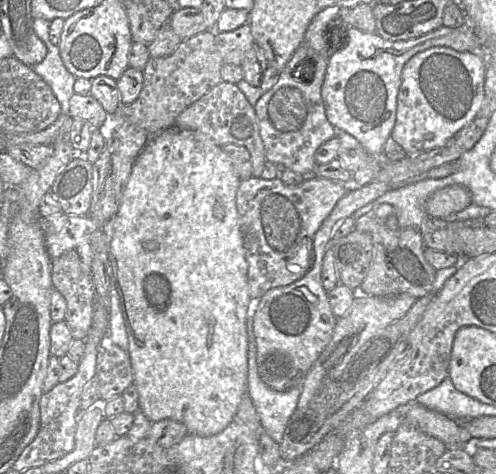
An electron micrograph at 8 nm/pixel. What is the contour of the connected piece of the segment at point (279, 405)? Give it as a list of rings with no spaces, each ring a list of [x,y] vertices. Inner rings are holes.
[[[255,303],[249,305],[247,313],[248,338],[248,394],[256,409],[261,425],[276,443],[280,444],[286,425],[297,408],[301,386],[285,392],[269,388],[259,377],[256,360],[256,339],[253,332]]]

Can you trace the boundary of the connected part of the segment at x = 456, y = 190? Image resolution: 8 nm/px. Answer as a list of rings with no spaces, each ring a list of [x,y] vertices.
[[[451,185],[436,191],[425,203],[431,218],[444,219],[462,211],[472,203],[470,191],[462,185]]]

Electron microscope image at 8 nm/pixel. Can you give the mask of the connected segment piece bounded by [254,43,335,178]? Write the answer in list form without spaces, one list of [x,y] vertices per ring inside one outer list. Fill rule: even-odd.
[[[303,43],[297,48],[313,56],[309,68],[303,63],[303,75],[293,78],[290,68],[286,66],[280,71],[277,83],[262,94],[255,107],[258,118],[260,136],[265,148],[266,161],[283,164],[287,169],[303,175],[313,176],[316,168],[315,152],[320,145],[335,136],[335,128],[328,121],[325,106],[321,97],[330,55],[316,54]]]

